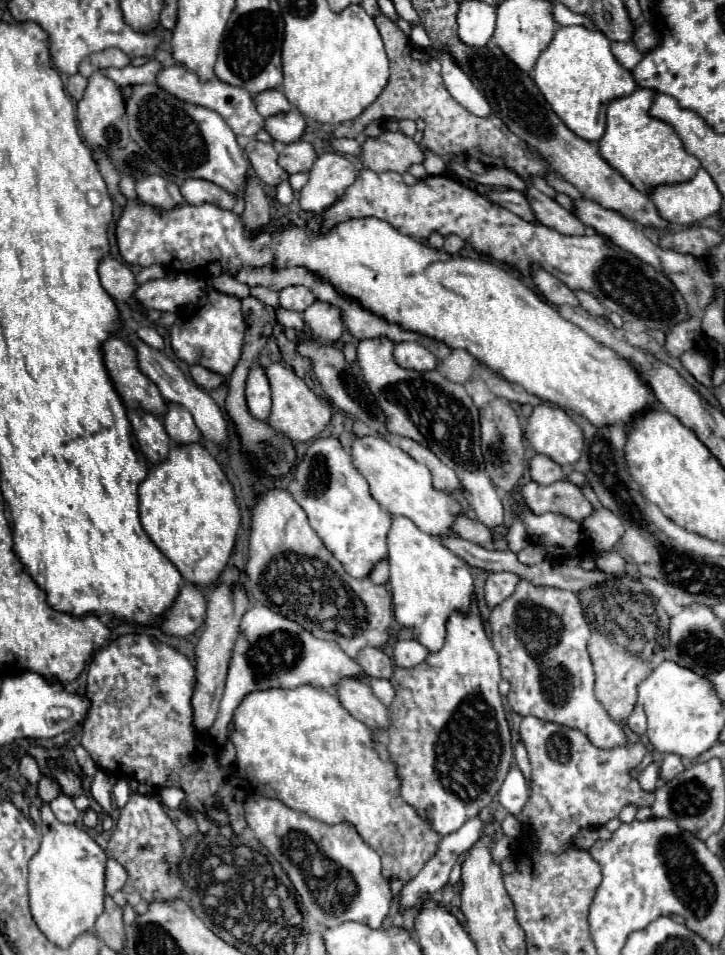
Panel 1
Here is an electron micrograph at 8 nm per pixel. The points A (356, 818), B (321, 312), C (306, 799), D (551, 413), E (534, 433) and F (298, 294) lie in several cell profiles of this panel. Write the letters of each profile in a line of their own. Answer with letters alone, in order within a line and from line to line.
A C
B
D E
F

